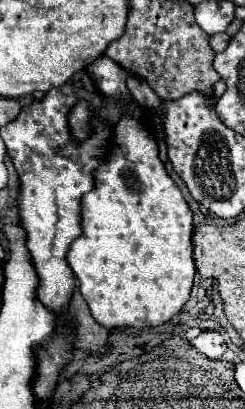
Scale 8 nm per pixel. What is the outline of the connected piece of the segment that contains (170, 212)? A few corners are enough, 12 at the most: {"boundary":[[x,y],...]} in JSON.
{"boundary":[[135,118],[67,260],[111,332],[189,300],[193,212]]}

